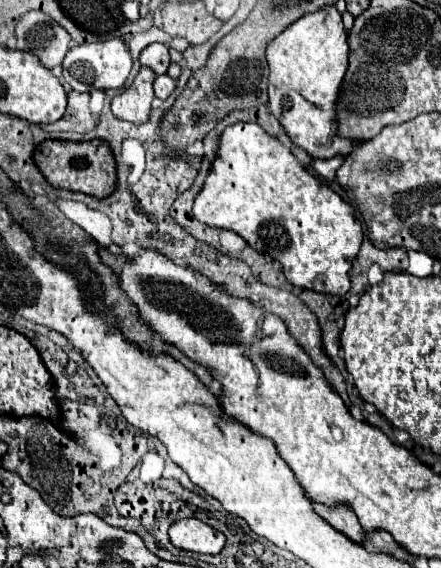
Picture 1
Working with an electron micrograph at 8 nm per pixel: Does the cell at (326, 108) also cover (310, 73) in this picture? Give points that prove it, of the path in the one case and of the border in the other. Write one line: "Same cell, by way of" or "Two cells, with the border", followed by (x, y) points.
Same cell, by way of (331, 96)

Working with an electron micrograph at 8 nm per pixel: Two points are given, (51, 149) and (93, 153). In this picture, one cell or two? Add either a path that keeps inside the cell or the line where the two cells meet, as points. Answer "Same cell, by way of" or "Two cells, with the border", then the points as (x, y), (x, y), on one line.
Same cell, by way of (72, 149)

